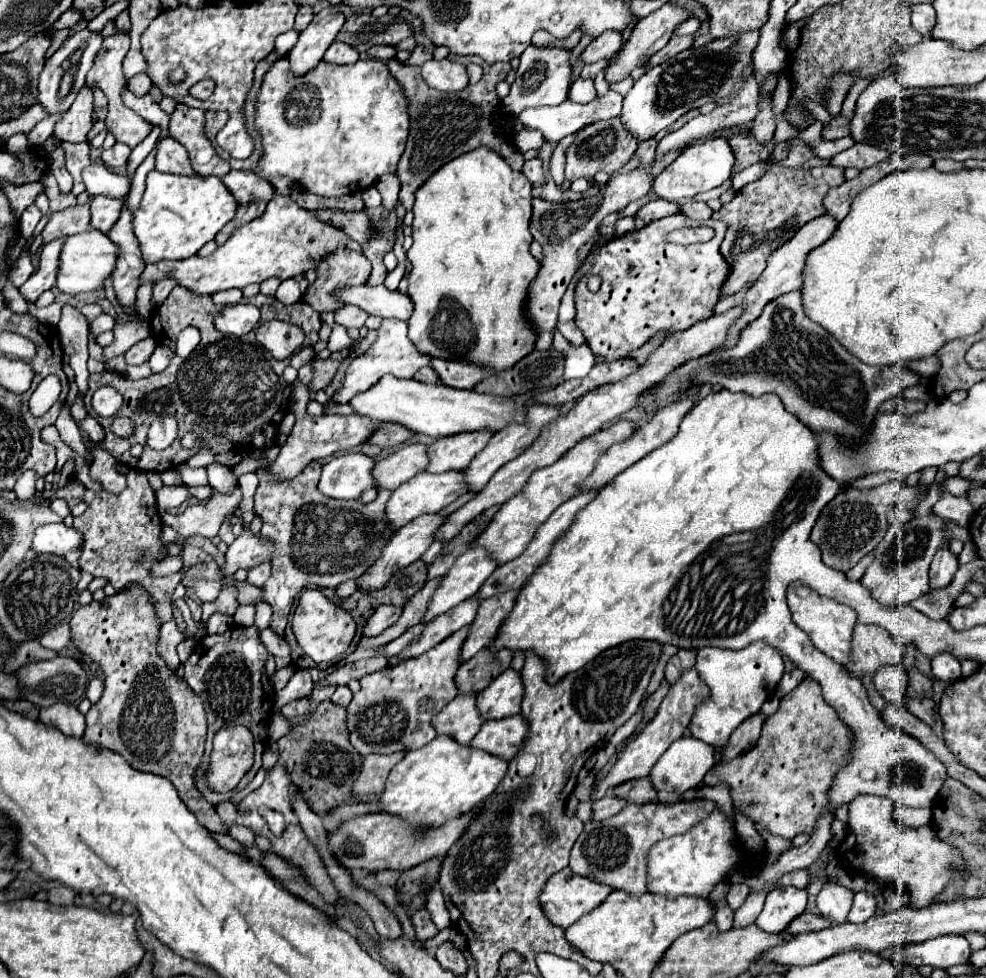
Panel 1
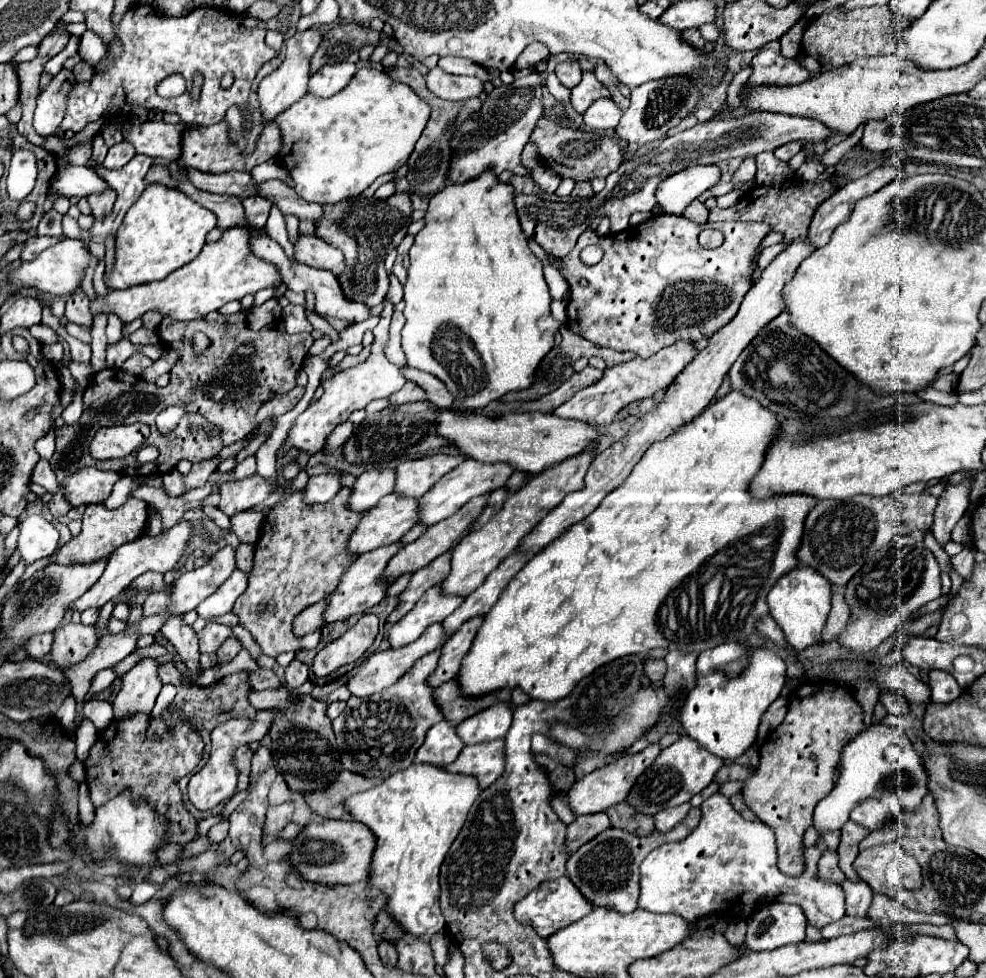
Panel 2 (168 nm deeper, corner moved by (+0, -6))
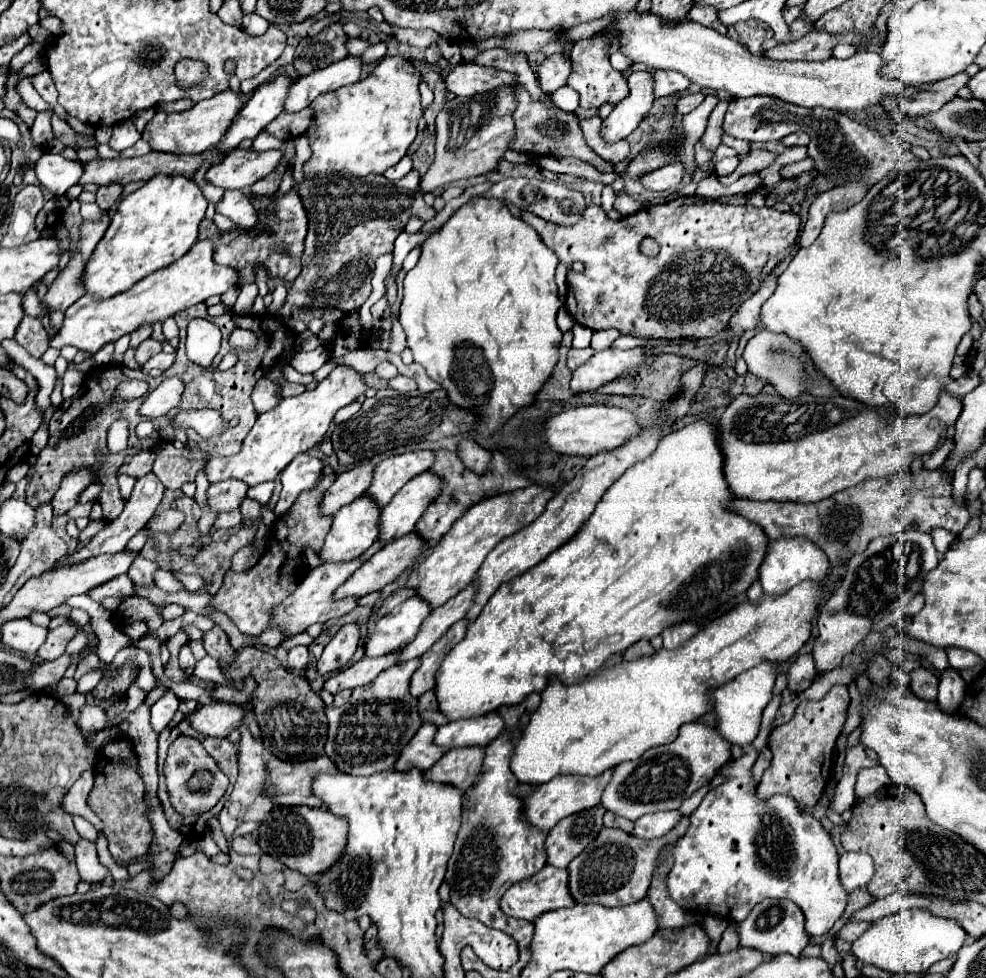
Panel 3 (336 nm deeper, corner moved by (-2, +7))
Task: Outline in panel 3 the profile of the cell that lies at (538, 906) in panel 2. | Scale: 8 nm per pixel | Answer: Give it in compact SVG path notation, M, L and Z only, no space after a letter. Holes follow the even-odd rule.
M550 864L532 878L516 882L502 896L502 910L512 918L524 918L528 922L534 922L544 912L574 904L576 900L568 890L568 870Z

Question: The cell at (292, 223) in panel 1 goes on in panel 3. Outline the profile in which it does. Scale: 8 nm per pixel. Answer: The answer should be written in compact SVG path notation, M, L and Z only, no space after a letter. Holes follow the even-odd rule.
M198 240L196 246L192 246L192 250L180 258L180 262L172 262L172 266L166 266L164 270L148 274L148 278L142 278L136 286L132 286L132 290L126 290L124 294L116 294L112 298L96 298L96 294L84 294L66 310L64 324L52 338L50 346L62 348L66 344L72 344L78 350L96 354L106 342L118 340L120 336L134 332L146 322L164 322L176 312L200 304L210 296L224 294L226 290L238 286L238 276L238 270L214 262L212 240Z

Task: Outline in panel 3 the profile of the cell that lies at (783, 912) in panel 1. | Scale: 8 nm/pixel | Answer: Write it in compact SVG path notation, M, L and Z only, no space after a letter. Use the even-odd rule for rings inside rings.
M766 898L760 904L752 908L748 918L738 924L740 932L740 946L756 948L762 950L764 954L782 954L788 952L792 956L800 956L804 946L808 944L810 936L804 928L804 914L802 910L792 902L792 900L776 900L776 898Z

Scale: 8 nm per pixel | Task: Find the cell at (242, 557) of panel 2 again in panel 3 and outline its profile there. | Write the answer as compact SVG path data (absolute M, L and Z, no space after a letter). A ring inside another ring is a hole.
M244 498L242 506L240 506L240 512L242 512L242 526L244 528L252 528L258 518L260 518L260 504L256 500L250 500L250 498Z

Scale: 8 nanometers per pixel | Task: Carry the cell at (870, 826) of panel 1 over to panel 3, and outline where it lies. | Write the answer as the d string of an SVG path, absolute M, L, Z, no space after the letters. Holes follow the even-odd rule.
M872 766L872 768L864 768L858 772L856 778L856 798L868 798L872 796L876 790L880 790L882 786L892 784L892 778L888 778L888 772L884 770L884 766Z

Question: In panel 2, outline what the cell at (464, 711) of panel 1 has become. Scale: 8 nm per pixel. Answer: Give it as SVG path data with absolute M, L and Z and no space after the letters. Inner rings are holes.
M440 721L426 733L426 741L418 749L414 763L430 763L446 767L458 757L462 747L464 743L456 735L456 727L448 721Z

